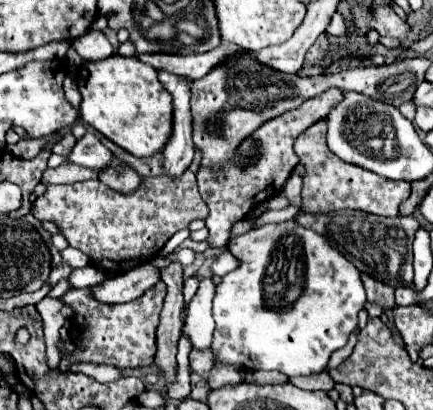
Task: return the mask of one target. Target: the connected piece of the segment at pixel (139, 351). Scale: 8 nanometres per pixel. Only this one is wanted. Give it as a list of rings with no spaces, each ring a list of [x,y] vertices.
[[[158,282],[132,302],[116,306],[96,302],[90,296],[90,288],[68,290],[62,296],[62,300],[74,310],[74,316],[70,320],[70,340],[74,344],[74,354],[70,358],[62,358],[60,366],[70,366],[72,362],[94,362],[94,364],[112,364],[120,370],[126,370],[152,364],[156,354],[156,326],[164,296],[166,296],[164,282]]]

